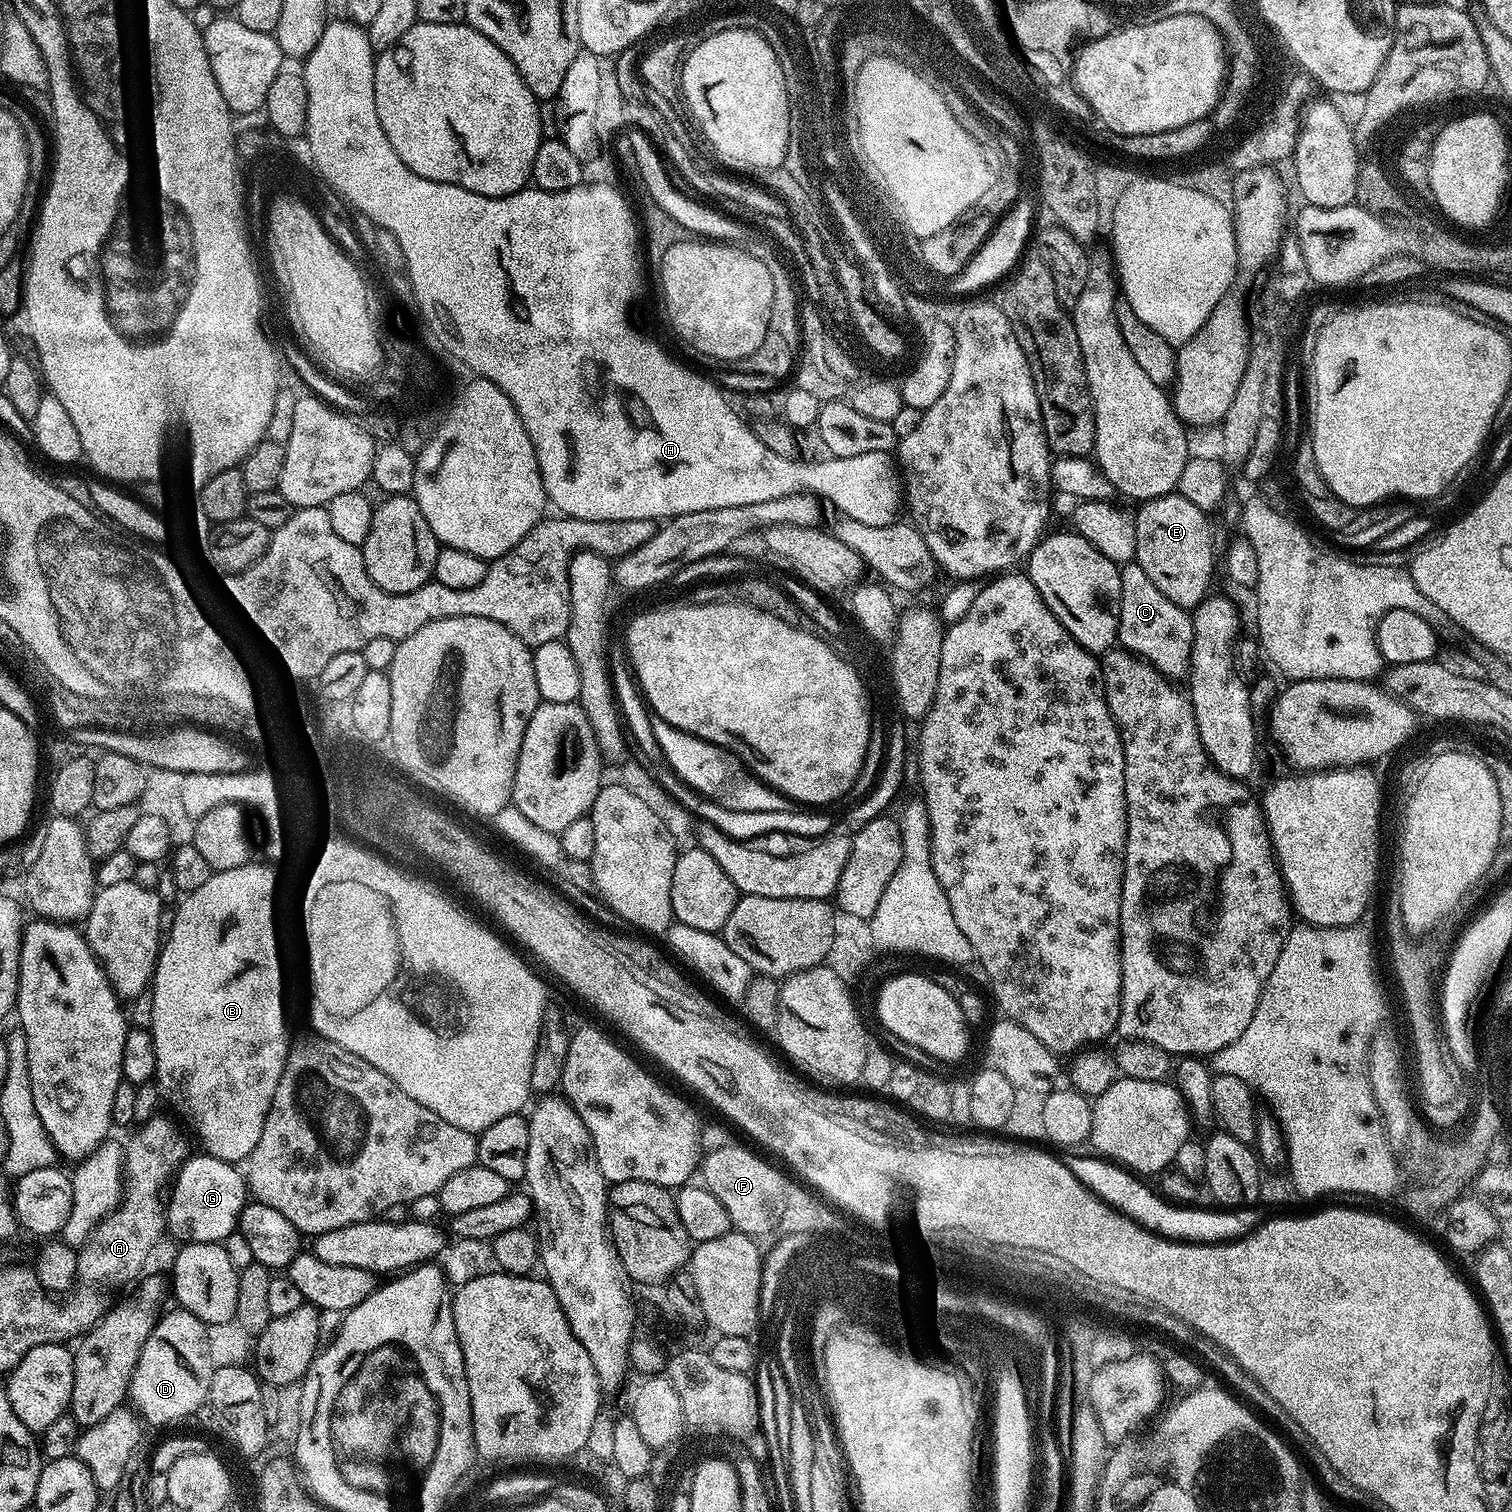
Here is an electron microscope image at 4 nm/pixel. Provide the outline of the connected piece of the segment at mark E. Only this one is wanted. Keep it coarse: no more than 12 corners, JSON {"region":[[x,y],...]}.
{"region":[[1179,494],[1134,512],[1135,563],[1180,608],[1212,584],[1209,513]]}

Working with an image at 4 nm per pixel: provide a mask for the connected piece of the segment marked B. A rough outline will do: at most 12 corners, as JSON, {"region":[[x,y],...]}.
{"region":[[213,872],[152,976],[164,1100],[247,1161],[290,1047],[276,878]]}

